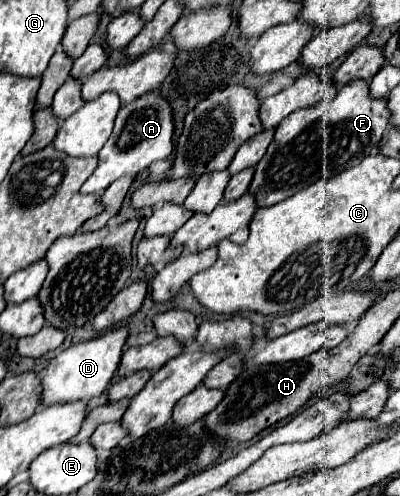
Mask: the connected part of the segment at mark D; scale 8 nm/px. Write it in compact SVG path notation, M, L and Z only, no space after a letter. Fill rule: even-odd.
M114 327L98 337L80 341L64 349L58 357L50 361L42 377L42 403L54 405L54 403L90 399L94 395L100 395L120 365L120 357L122 357L126 339L128 339L128 327Z

